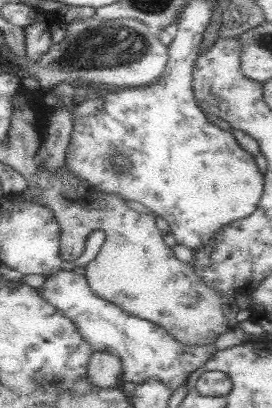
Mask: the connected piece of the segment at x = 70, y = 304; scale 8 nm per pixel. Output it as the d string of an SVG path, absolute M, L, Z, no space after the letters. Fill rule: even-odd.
M71 271L55 272L47 277L43 282L43 287L38 289L44 302L51 304L51 307L57 309L63 316L66 316L74 325L75 330L81 335L81 338L91 347L92 351L106 352L115 356L120 361L120 379L133 384L143 384L147 380L157 380L163 386L167 386L173 391L179 388L186 377L202 366L208 359L215 354L215 347L212 343L207 345L191 345L179 343L177 339L171 336L171 333L163 330L159 325L153 324L147 320L141 320L139 317L131 316L113 304L98 298L88 288L86 278L83 275L77 275Z

